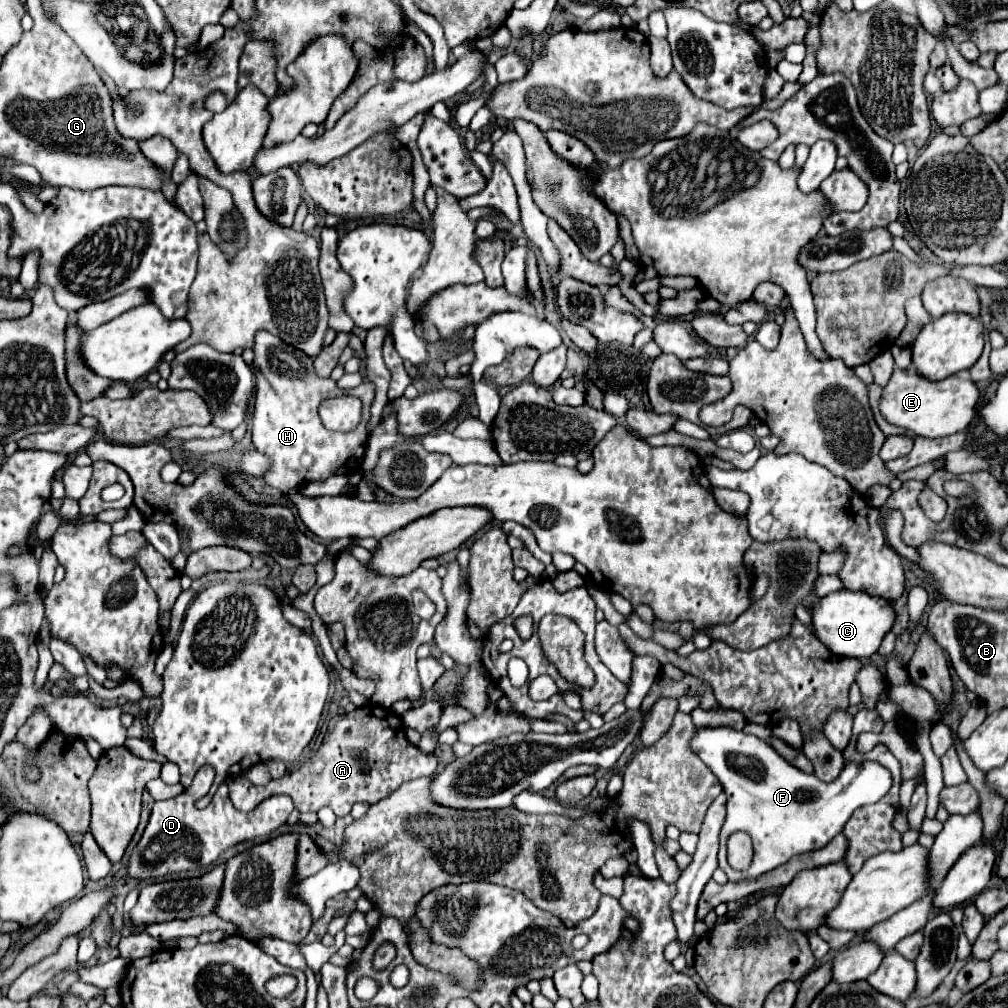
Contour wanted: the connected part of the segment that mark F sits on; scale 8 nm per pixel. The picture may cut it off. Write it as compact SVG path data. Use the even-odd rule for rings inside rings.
M697 727L689 747L725 787L726 817L719 836L719 868L727 873L729 881L759 877L795 855L825 847L843 831L855 809L877 803L893 783L891 773L875 761L845 763L835 781L823 783L815 775L791 767L767 741L731 727ZM735 831L745 831L753 839L755 857L749 871L733 871L727 863L727 839Z

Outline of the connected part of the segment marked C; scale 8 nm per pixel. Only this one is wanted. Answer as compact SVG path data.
M841 589L833 591L831 595L825 595L815 603L815 607L811 609L811 623L815 637L835 655L867 659L879 649L885 633L891 631L895 623L895 613L893 605L887 603L885 599Z

